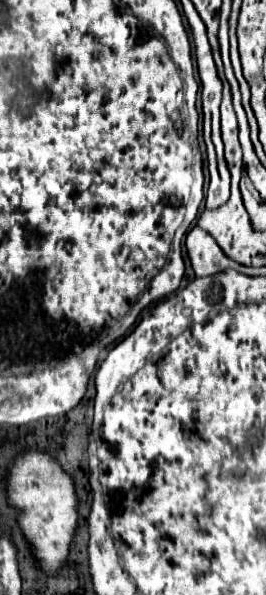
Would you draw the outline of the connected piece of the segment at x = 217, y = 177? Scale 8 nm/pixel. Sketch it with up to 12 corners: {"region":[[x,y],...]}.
{"region":[[209,160],[211,184],[205,208],[229,200],[229,170],[225,162]]}

